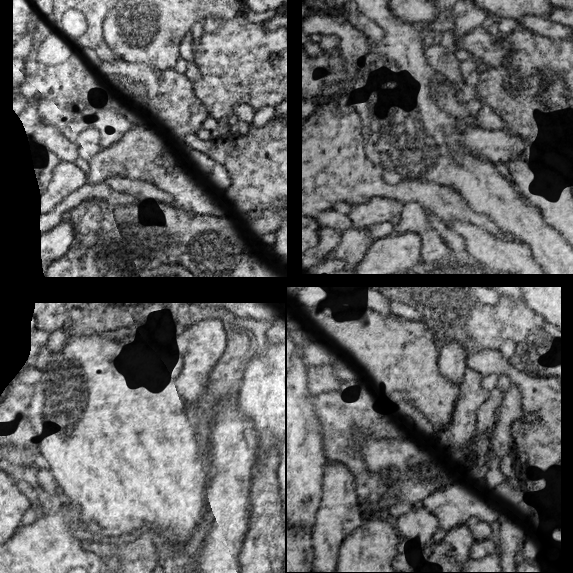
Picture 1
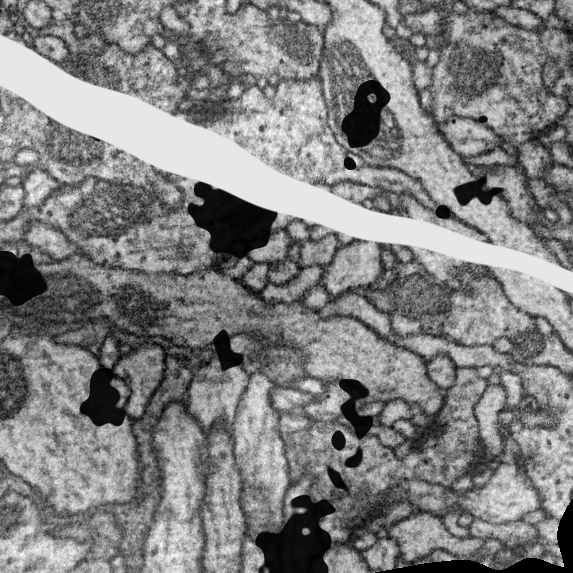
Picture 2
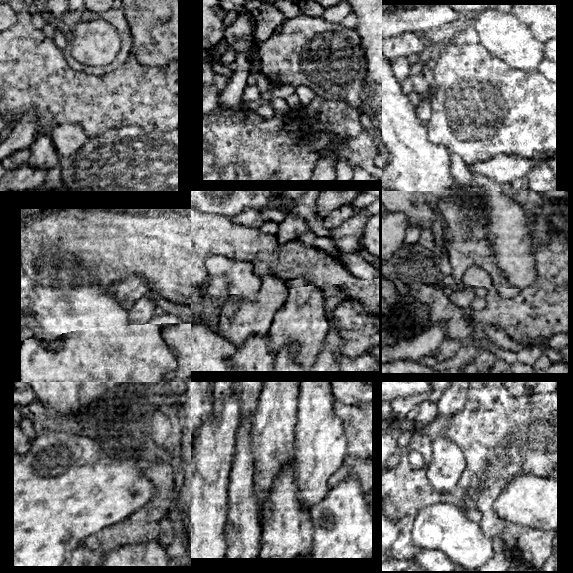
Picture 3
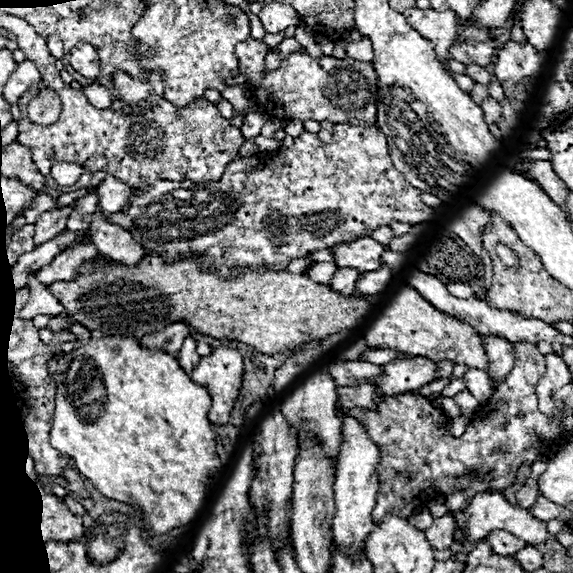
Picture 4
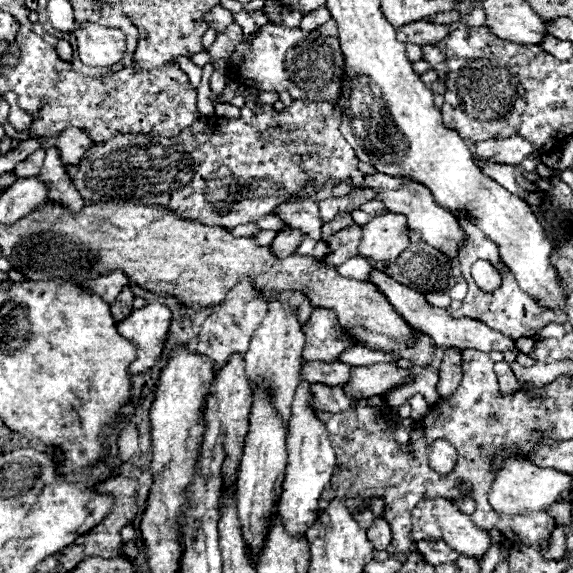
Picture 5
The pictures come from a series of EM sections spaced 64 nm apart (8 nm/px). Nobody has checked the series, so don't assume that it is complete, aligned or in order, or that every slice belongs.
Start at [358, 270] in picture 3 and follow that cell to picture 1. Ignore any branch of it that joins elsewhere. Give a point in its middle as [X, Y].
[311, 295]

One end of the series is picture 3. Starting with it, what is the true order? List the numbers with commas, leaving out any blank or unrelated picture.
3, 5, 4, 2, 1

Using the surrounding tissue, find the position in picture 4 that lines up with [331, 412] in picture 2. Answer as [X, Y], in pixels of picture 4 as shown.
[385, 382]

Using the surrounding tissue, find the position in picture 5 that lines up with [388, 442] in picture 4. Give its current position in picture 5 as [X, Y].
[340, 442]

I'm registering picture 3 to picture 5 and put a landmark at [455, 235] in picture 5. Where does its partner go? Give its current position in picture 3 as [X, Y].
[448, 238]

